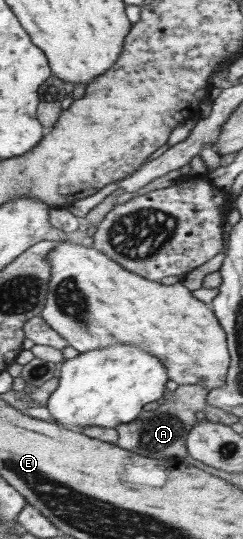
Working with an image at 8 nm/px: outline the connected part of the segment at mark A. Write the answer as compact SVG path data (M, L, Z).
M203 384L180 385L175 391L168 392L165 403L159 404L157 409L151 411L141 410L135 420L119 424L116 427L119 439L116 443L119 447L134 451L143 457L162 460L179 460L188 456L185 445L189 430L197 424L195 413L203 411L207 405L209 388Z

